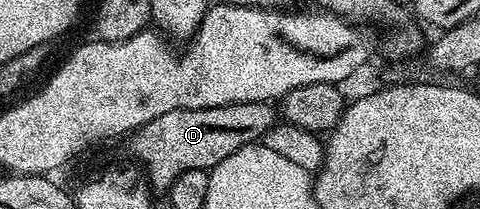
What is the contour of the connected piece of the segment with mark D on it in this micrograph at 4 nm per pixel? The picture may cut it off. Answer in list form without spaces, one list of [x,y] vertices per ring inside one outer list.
[[[249,102],[248,104],[232,104],[220,108],[204,108],[203,110],[173,110],[164,112],[164,116],[156,116],[148,124],[133,131],[129,135],[130,150],[138,157],[137,165],[144,171],[144,177],[155,191],[169,191],[170,185],[176,180],[176,176],[185,170],[213,170],[220,160],[228,160],[232,152],[236,152],[245,146],[255,145],[279,121],[280,114],[273,110],[270,102]]]

